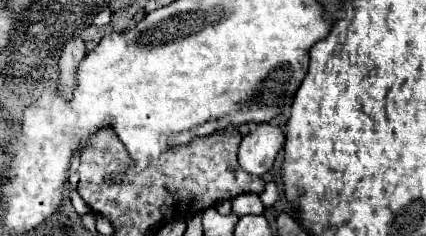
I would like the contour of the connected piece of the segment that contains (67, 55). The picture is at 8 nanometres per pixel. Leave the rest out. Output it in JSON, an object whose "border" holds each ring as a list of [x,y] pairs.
{"border":[[[70,39],[64,47],[64,53],[60,57],[60,83],[64,83],[66,87],[72,87],[74,85],[74,69],[78,65],[78,61],[86,55],[86,45],[82,39]]]}

